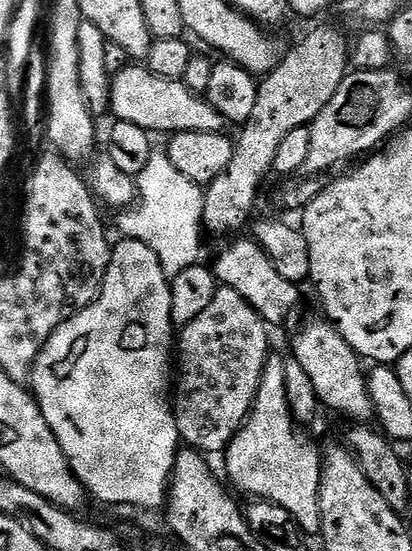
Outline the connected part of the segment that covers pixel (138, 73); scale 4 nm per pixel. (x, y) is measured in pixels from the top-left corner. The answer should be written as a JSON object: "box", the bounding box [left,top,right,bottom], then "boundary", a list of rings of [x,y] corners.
{"box":[110,63,226,135],"boundary":[[[128,63],[125,69],[115,70],[110,113],[115,120],[134,123],[134,127],[147,129],[152,135],[186,131],[224,133],[226,129],[224,117],[201,94],[187,89],[183,80],[162,79],[140,63]]]}

